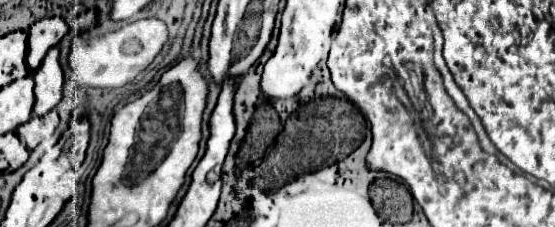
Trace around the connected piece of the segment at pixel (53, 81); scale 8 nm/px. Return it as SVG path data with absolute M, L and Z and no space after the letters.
M59 49L47 51L41 67L33 73L35 79L35 115L41 117L49 113L63 93L63 69L59 67Z

